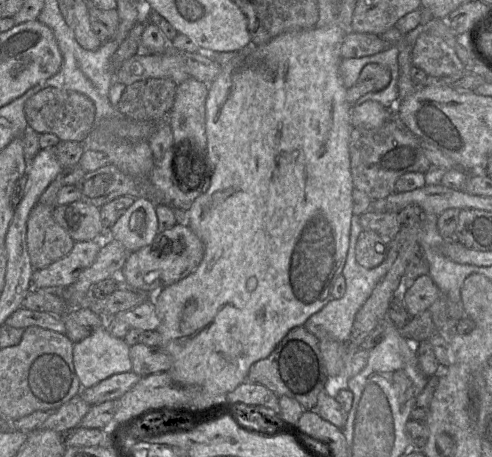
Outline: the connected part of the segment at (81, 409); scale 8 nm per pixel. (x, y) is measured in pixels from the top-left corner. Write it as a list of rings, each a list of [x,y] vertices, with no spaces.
[[[78,394],[52,411],[38,429],[51,429],[59,433],[74,429],[79,426],[82,418],[89,412],[90,408],[91,406]]]

